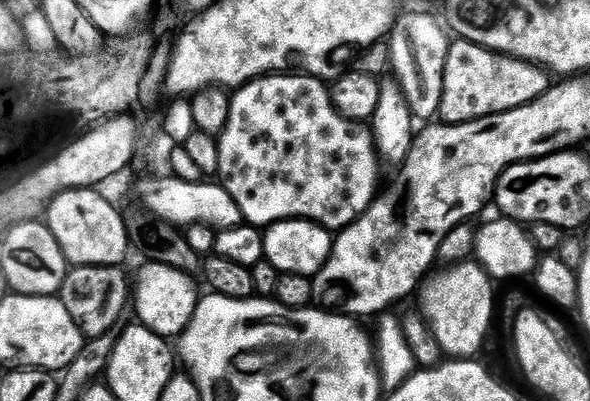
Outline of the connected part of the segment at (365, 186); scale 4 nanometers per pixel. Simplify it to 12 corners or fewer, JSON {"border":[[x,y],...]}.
{"border":[[316,77],[233,93],[220,183],[247,224],[341,230],[379,191]]}

